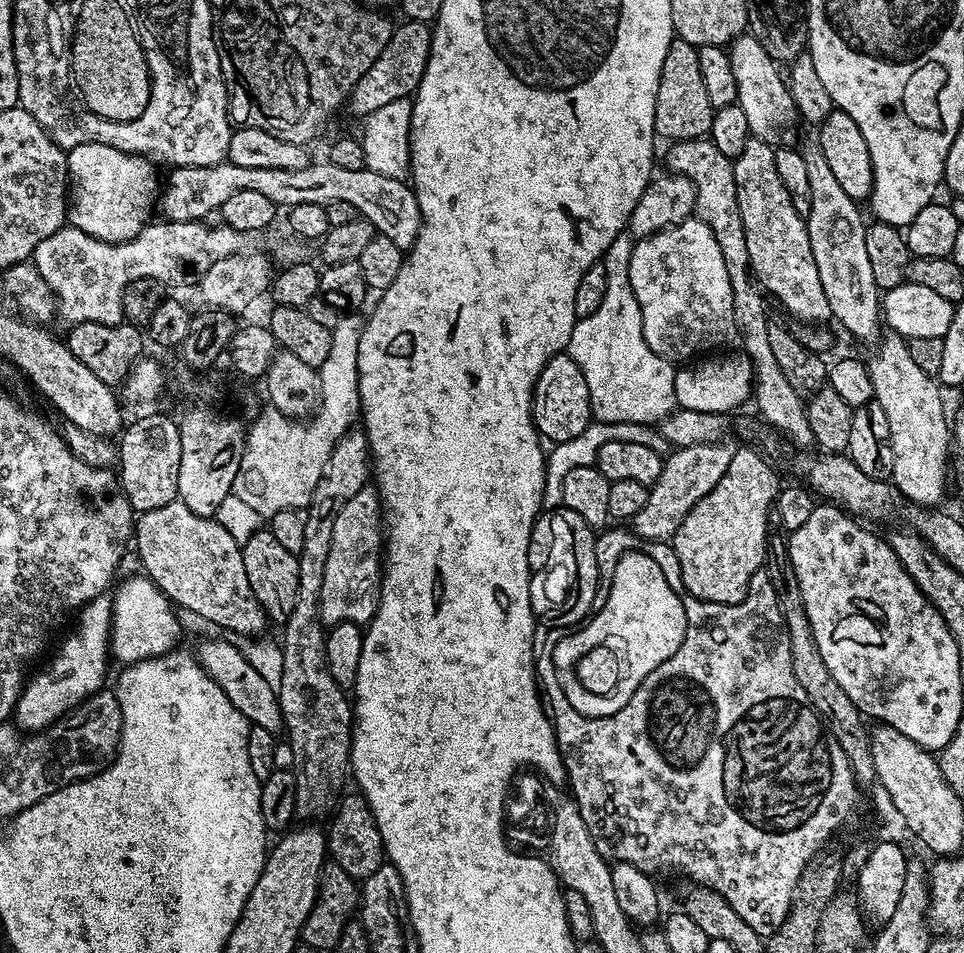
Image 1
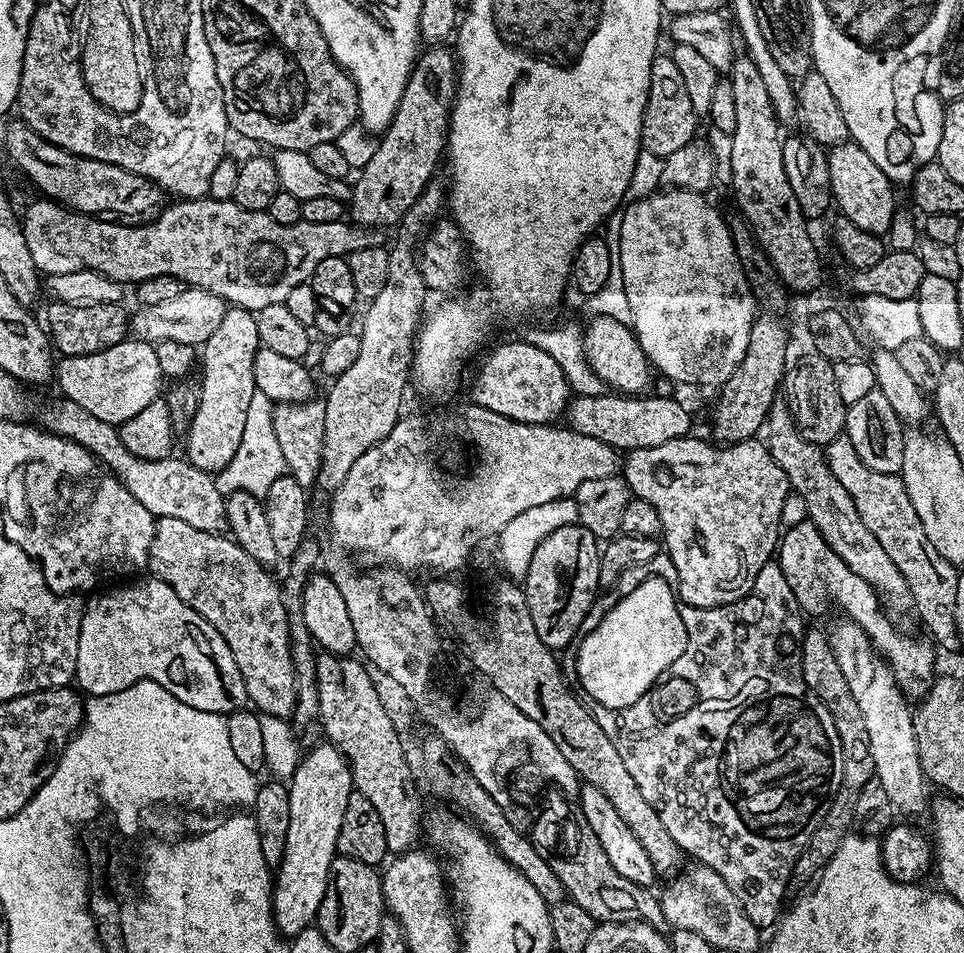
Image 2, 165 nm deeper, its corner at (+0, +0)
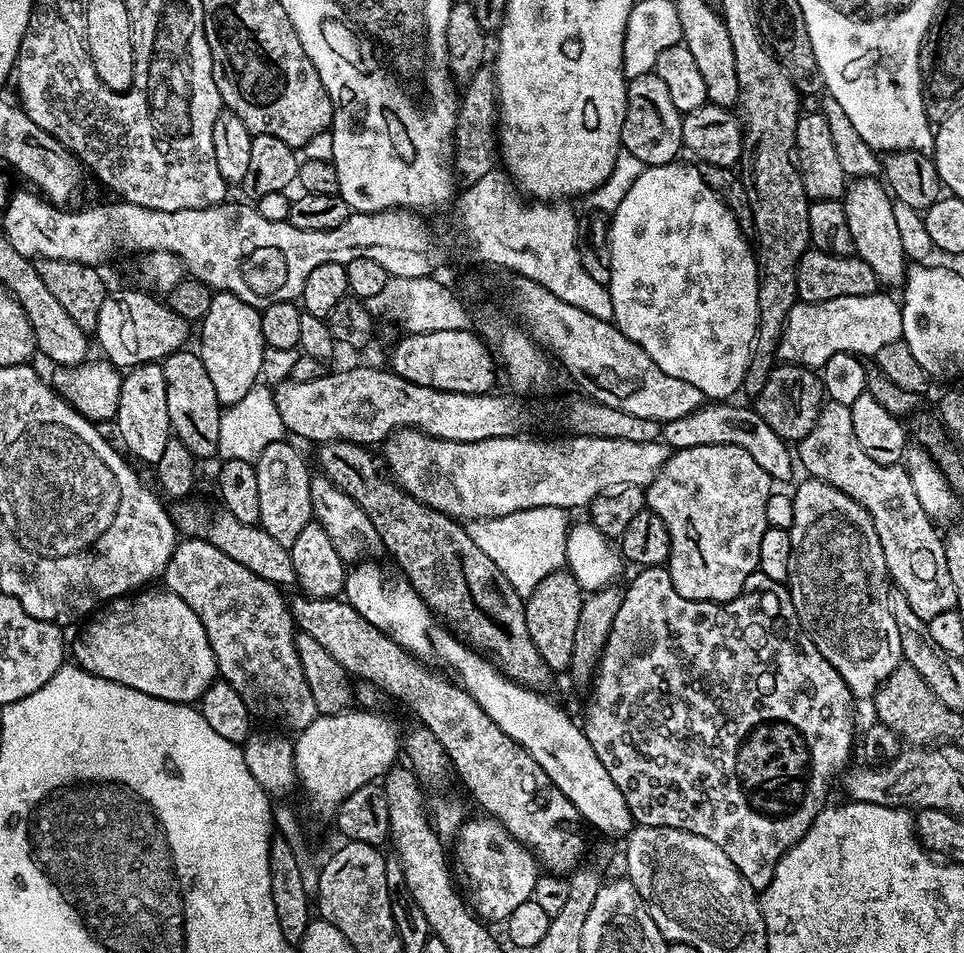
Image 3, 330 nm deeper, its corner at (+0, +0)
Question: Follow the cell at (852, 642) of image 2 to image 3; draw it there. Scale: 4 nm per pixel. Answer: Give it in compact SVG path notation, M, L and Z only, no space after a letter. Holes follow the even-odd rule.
M804 478L791 493L793 502L793 524L787 529L790 538L790 558L786 587L794 602L794 610L800 619L805 634L818 646L824 660L838 670L848 684L853 697L871 701L881 684L894 674L901 664L904 651L898 638L898 622L892 613L890 599L890 577L886 566L886 554L874 530L870 514L854 502L842 490L821 480Z

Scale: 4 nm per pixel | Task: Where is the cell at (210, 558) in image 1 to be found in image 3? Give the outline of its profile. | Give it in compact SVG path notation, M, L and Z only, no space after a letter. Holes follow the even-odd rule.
M195 538L177 543L163 572L163 582L167 591L178 594L198 614L214 650L219 675L242 694L242 702L253 717L261 716L269 725L284 730L293 728L296 734L316 720L314 694L310 694L296 649L292 609L277 585L258 578L242 562L222 554L218 546Z

